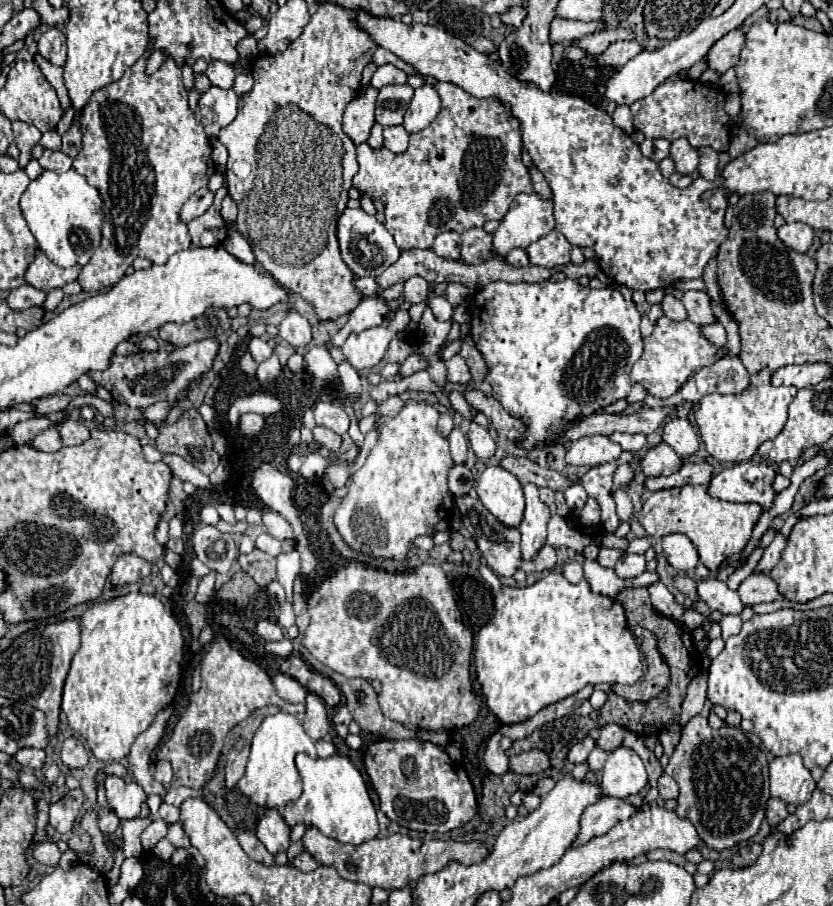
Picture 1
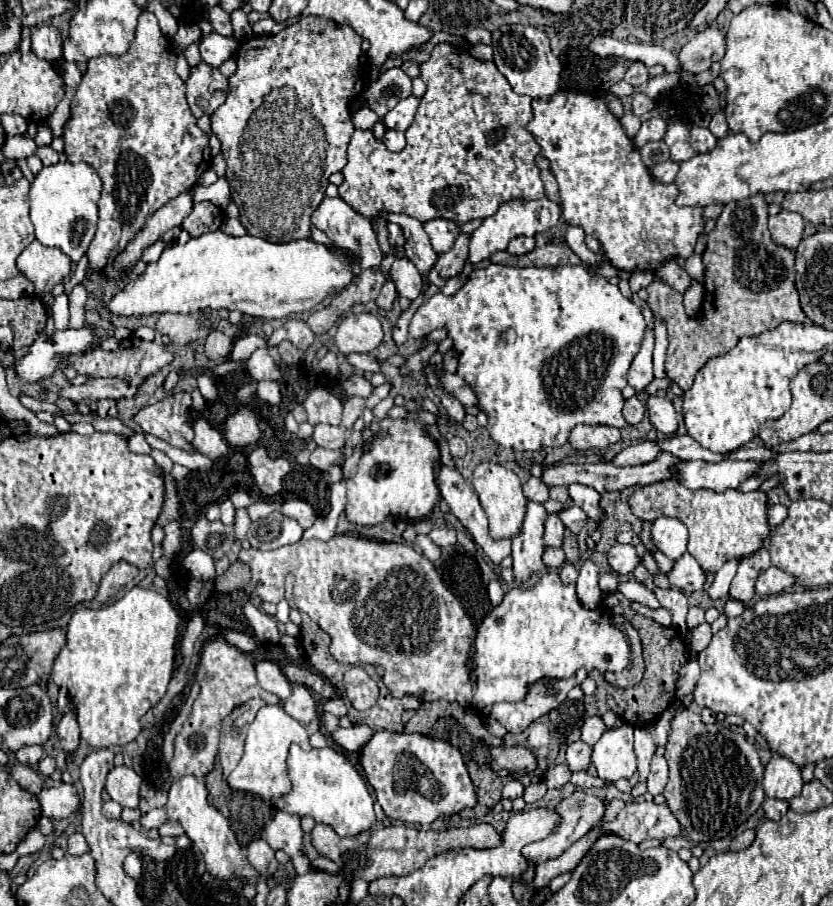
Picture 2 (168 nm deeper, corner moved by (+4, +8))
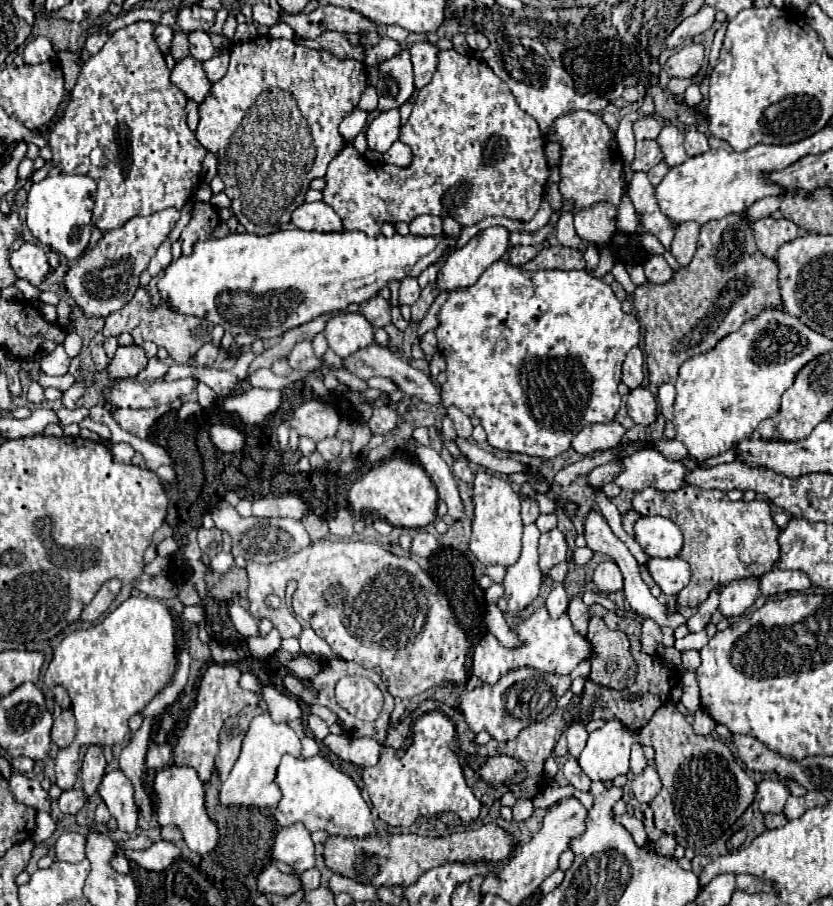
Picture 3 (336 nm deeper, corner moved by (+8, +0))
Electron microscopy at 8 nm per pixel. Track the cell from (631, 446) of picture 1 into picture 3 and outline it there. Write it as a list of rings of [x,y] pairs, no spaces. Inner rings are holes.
[[[507,260],[493,262],[473,284],[465,290],[453,290],[447,296],[447,302],[443,304],[439,316],[439,326],[435,330],[437,334],[437,346],[439,352],[445,358],[447,364],[447,382],[441,386],[441,406],[457,406],[461,412],[469,416],[477,416],[481,420],[481,426],[487,432],[487,440],[493,448],[505,450],[505,452],[521,452],[529,456],[539,458],[555,458],[569,450],[571,438],[579,428],[593,424],[593,422],[611,422],[619,410],[621,396],[617,392],[617,384],[621,382],[621,364],[627,356],[627,352],[639,344],[639,322],[633,314],[625,314],[621,310],[621,302],[613,294],[611,286],[603,284],[599,278],[593,278],[585,270],[537,270],[537,272],[525,272],[523,268],[517,268],[509,264]]]

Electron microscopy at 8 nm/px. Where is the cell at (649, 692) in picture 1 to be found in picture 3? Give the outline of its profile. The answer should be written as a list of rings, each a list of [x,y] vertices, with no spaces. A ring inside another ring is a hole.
[[[591,618],[587,640],[595,648],[589,680],[615,690],[635,682],[637,666],[629,654],[629,638],[623,632],[609,630],[601,618]]]

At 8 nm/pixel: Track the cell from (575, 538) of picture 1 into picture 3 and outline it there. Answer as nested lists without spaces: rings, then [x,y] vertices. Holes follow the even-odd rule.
[[[557,528],[541,534],[539,540],[539,568],[543,574],[547,574],[555,564],[563,562],[567,558],[567,542],[563,532]]]

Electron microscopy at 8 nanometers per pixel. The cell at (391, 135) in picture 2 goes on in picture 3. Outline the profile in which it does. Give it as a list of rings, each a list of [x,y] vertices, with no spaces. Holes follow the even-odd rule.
[[[397,140],[397,142],[385,152],[383,160],[385,160],[387,164],[397,166],[397,168],[407,168],[407,166],[411,164],[411,148],[409,148],[407,144],[403,144],[403,142]]]

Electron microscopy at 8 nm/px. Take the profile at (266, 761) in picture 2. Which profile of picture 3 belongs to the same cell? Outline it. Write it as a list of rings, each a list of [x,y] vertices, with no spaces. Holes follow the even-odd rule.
[[[267,712],[251,720],[251,726],[245,734],[241,754],[229,774],[229,778],[221,784],[219,800],[223,806],[259,806],[259,808],[275,808],[281,800],[281,790],[275,784],[275,772],[283,754],[301,756],[301,742],[297,734],[287,724],[277,724],[271,720]]]

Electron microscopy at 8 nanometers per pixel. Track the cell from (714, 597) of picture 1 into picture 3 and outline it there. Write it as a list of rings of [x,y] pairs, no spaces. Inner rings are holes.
[[[649,558],[645,562],[645,568],[667,596],[675,596],[689,584],[691,578],[689,564],[681,558]]]

